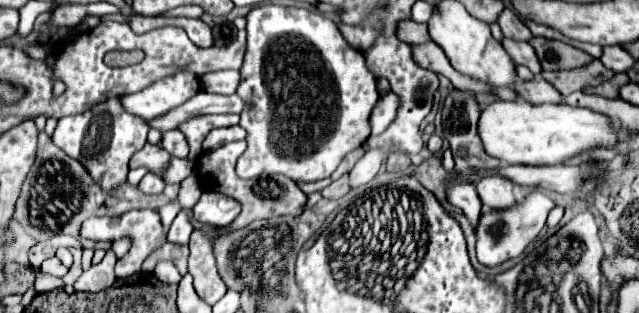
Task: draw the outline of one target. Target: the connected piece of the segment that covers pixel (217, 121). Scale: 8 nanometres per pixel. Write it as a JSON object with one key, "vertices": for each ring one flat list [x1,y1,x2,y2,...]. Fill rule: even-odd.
{"vertices":[[198,115,186,123,180,123,178,129,184,133,184,137,192,149,188,159,196,159,202,153,202,141,210,129,232,127,238,123,238,119,240,119,238,115]]}

